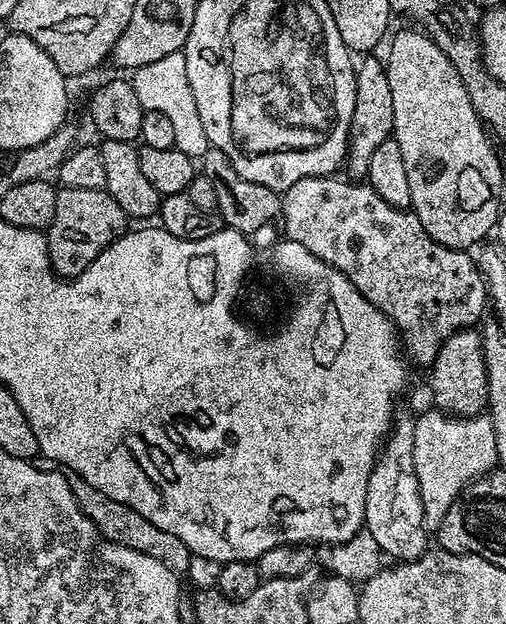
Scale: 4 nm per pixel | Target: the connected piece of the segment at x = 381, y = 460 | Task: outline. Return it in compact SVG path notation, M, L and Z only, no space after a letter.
M404 414L395 419L394 429L381 445L376 463L372 465L370 480L366 480L366 512L364 530L374 536L384 556L396 562L413 562L429 549L429 531L424 529L422 492L418 488L418 476L414 472L414 424L413 415Z

